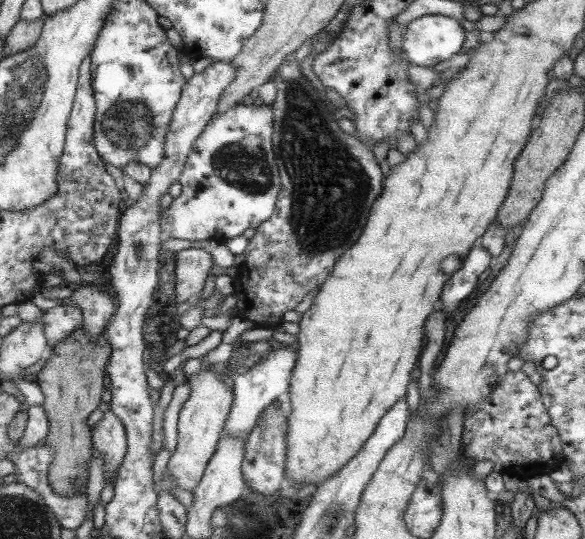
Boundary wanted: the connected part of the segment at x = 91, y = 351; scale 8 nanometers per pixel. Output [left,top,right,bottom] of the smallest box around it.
[34,324,112,494]

